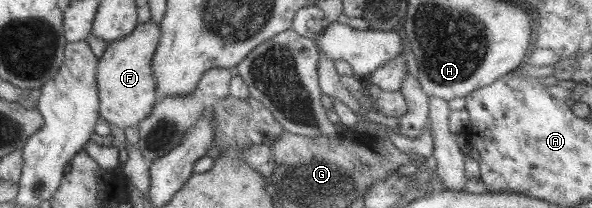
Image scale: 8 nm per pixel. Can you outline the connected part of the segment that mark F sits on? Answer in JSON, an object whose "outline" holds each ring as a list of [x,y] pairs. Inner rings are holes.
{"outline":[[[154,20],[138,22],[134,31],[120,40],[109,42],[98,59],[96,88],[98,92],[100,120],[114,124],[116,128],[137,126],[140,119],[150,114],[159,95],[152,74],[152,55],[160,40],[159,24]]]}

